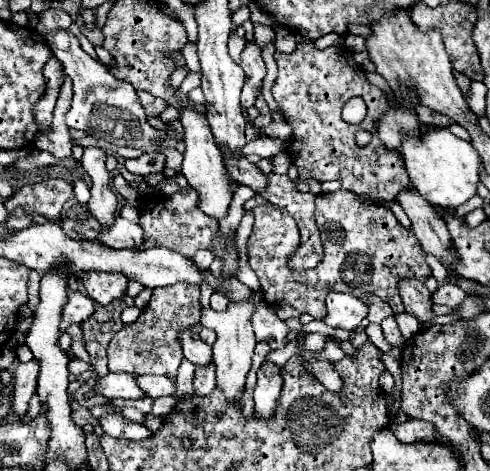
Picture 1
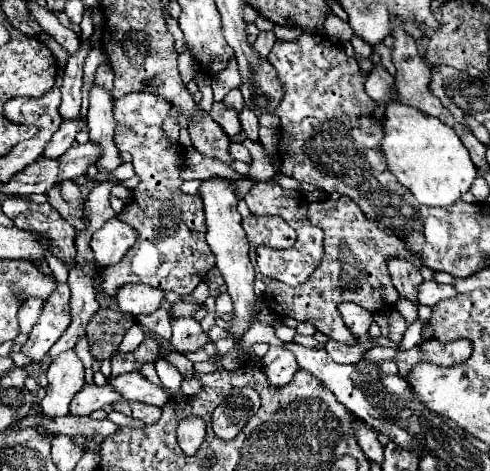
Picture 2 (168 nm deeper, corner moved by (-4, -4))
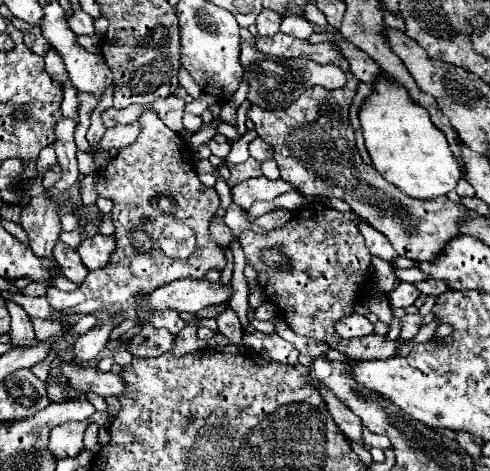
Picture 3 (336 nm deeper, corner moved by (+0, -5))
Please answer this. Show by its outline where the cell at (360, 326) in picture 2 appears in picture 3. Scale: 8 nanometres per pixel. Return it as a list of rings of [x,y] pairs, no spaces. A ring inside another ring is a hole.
[[[352,314],[352,316],[346,316],[342,318],[338,324],[336,324],[336,332],[342,336],[342,338],[356,338],[356,336],[368,336],[372,334],[374,326],[372,322],[362,316],[362,314]]]

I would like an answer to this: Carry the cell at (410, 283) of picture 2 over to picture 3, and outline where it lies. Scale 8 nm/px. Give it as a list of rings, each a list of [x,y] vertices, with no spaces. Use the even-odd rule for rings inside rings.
[[[362,222],[362,224],[360,224],[360,232],[362,232],[364,240],[366,240],[366,246],[368,246],[370,254],[372,254],[372,256],[378,256],[378,258],[382,258],[382,260],[386,260],[386,262],[390,262],[392,270],[396,272],[398,268],[394,266],[394,262],[392,262],[392,260],[396,260],[396,258],[398,258],[398,254],[396,254],[396,250],[392,250],[392,246],[390,246],[388,238],[386,238],[384,234],[380,234],[378,230],[374,230],[372,226],[368,226],[366,222]]]

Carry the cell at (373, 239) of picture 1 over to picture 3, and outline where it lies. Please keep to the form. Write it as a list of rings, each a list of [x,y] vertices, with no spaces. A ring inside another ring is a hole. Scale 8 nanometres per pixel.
[[[312,202],[300,208],[284,228],[268,234],[244,230],[238,240],[246,254],[246,262],[258,272],[258,282],[266,300],[278,308],[294,334],[322,340],[354,360],[384,360],[396,354],[396,341],[374,333],[346,340],[338,338],[334,328],[340,318],[354,312],[354,304],[362,288],[366,286],[370,290],[372,254],[364,246],[364,238],[358,230],[360,222],[362,218],[358,218],[352,210],[340,212],[322,202]],[[262,248],[280,248],[284,254],[288,254],[292,268],[278,270],[264,266],[260,260]]]

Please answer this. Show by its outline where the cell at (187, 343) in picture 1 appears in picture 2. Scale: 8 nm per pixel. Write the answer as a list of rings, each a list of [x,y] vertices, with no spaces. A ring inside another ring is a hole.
[[[178,317],[172,321],[172,347],[176,351],[188,353],[204,347],[208,343],[208,335],[192,317]]]

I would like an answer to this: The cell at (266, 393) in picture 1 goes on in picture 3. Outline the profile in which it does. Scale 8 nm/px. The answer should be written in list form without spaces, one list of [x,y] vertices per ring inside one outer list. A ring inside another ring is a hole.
[[[270,334],[264,340],[264,350],[266,350],[266,354],[270,356],[272,362],[288,364],[288,366],[298,364],[298,350],[290,342],[282,340],[278,334]]]

